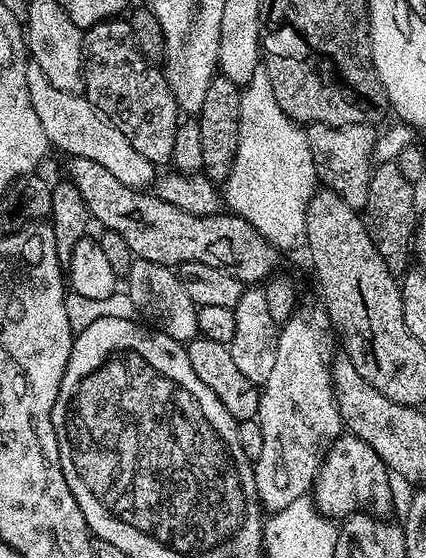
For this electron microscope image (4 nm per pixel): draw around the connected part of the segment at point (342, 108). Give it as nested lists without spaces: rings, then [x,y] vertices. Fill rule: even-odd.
[[[282,26],[264,31],[261,37],[261,64],[273,86],[274,97],[281,110],[300,126],[330,124],[348,119],[351,108],[347,105],[348,89],[339,78],[339,73],[305,40],[299,31]]]

